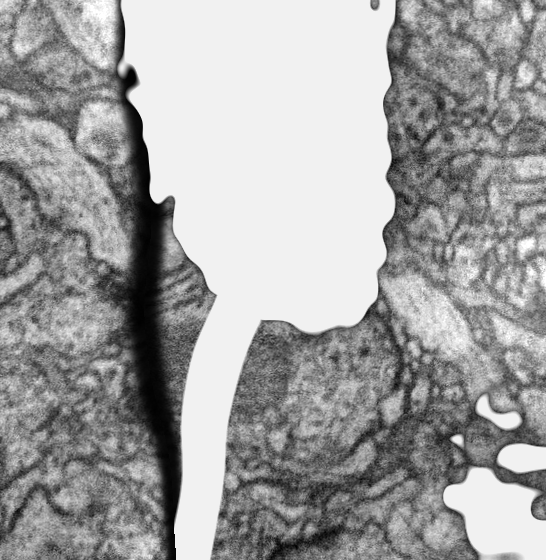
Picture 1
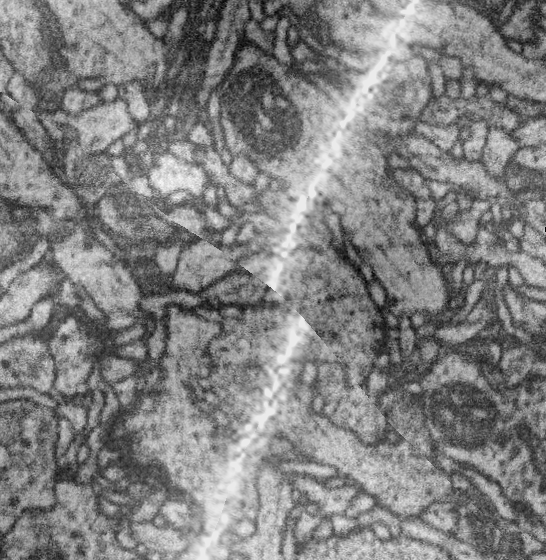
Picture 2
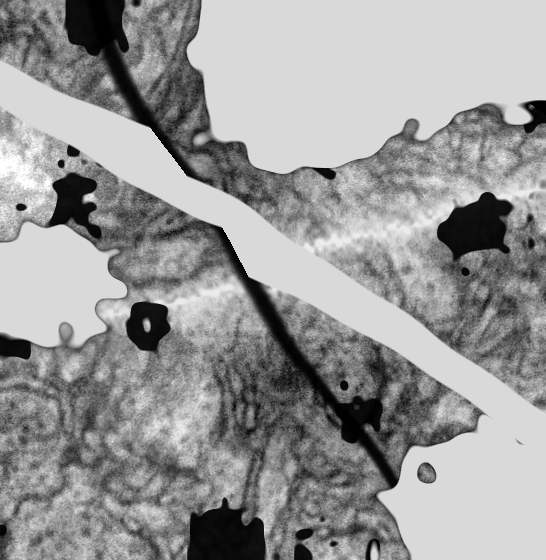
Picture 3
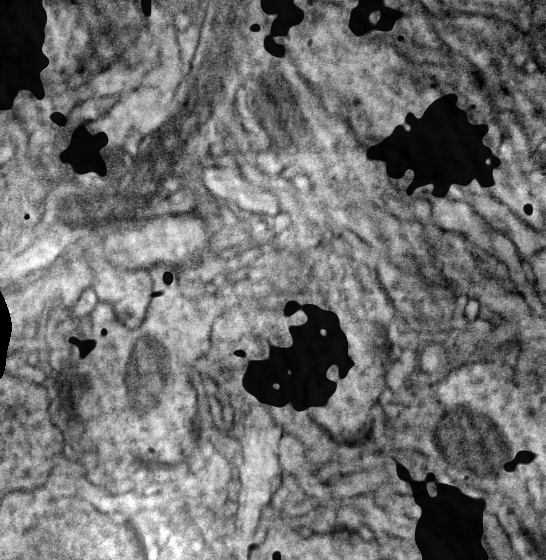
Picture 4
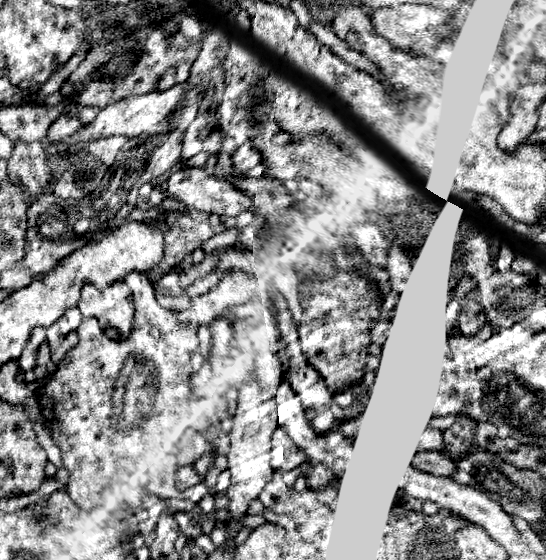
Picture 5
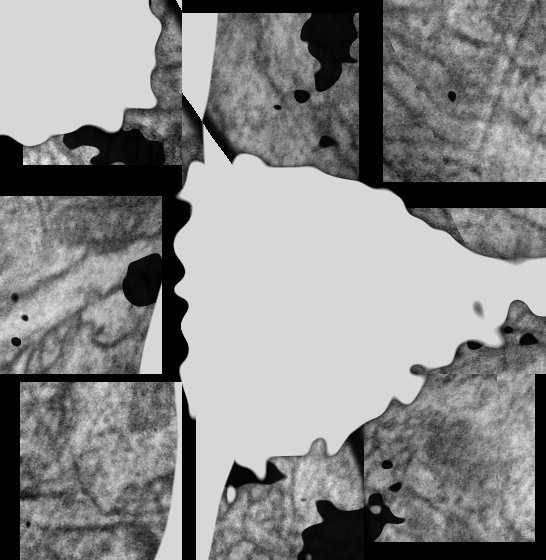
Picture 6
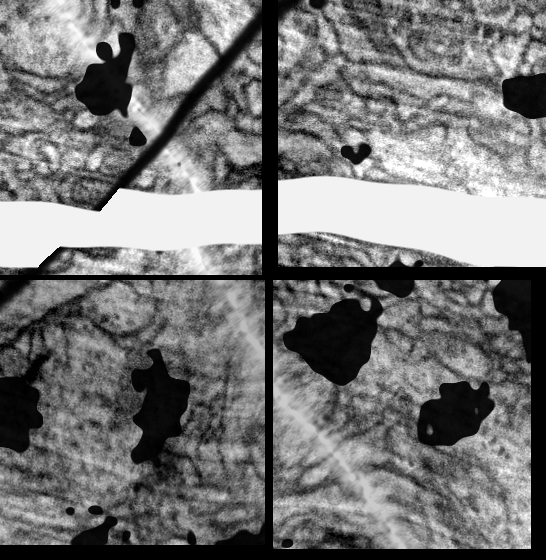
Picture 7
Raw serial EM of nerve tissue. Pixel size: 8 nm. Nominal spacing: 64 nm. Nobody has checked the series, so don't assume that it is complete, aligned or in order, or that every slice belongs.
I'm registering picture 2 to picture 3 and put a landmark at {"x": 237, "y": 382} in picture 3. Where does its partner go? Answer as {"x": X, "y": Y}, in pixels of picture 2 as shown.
{"x": 223, "y": 413}

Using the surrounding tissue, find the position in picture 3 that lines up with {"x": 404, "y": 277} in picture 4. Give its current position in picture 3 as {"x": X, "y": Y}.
{"x": 415, "y": 258}

